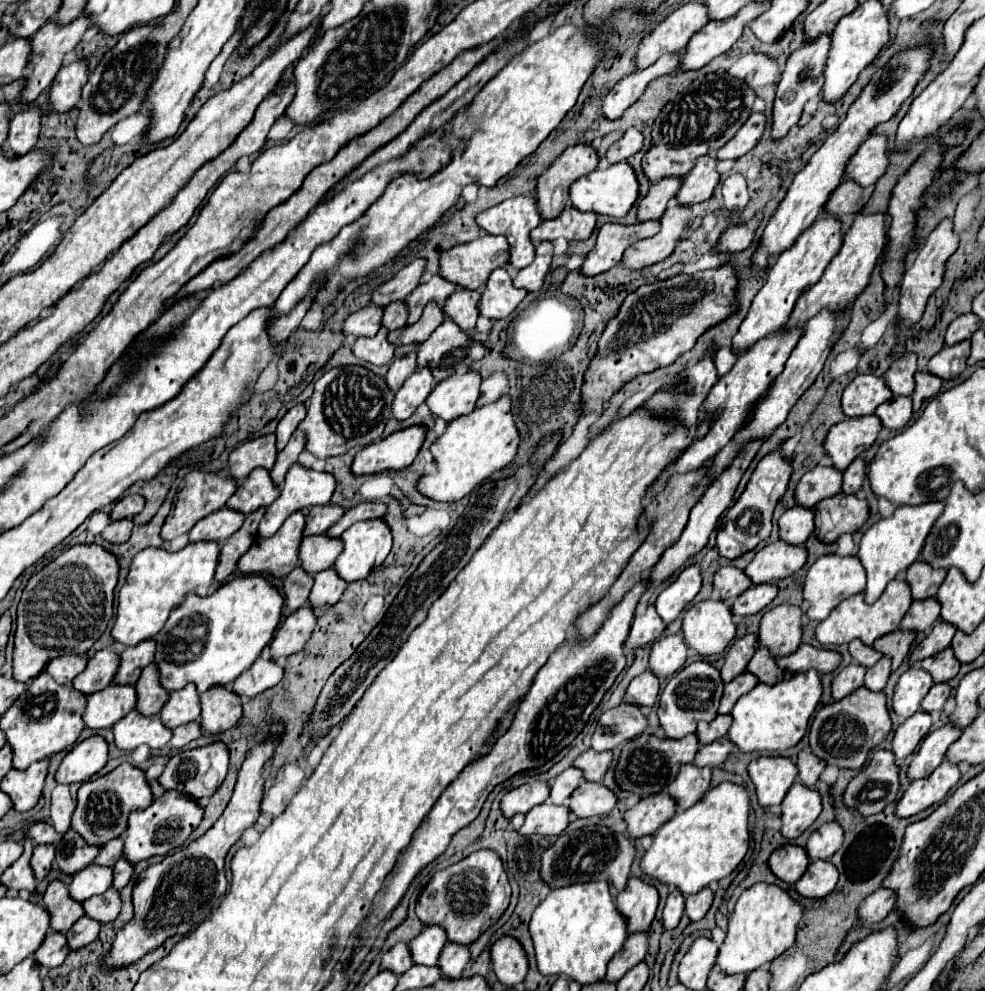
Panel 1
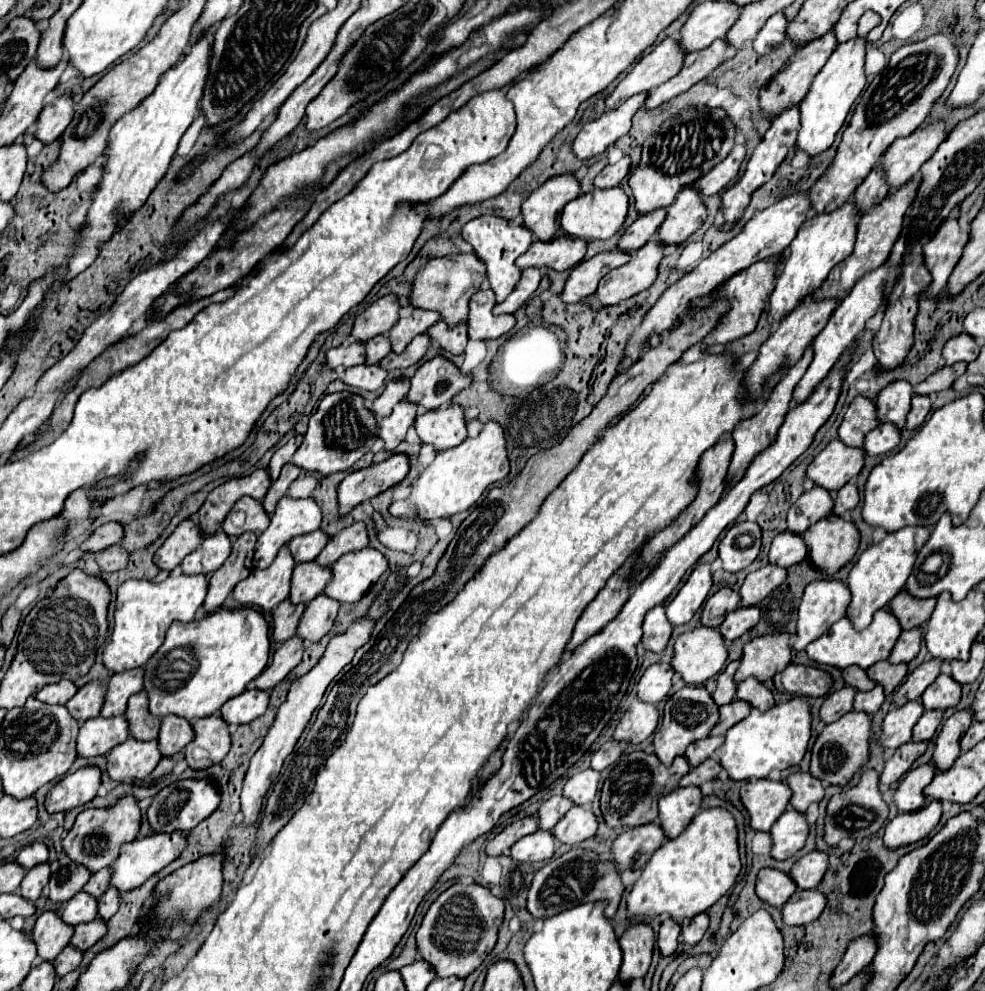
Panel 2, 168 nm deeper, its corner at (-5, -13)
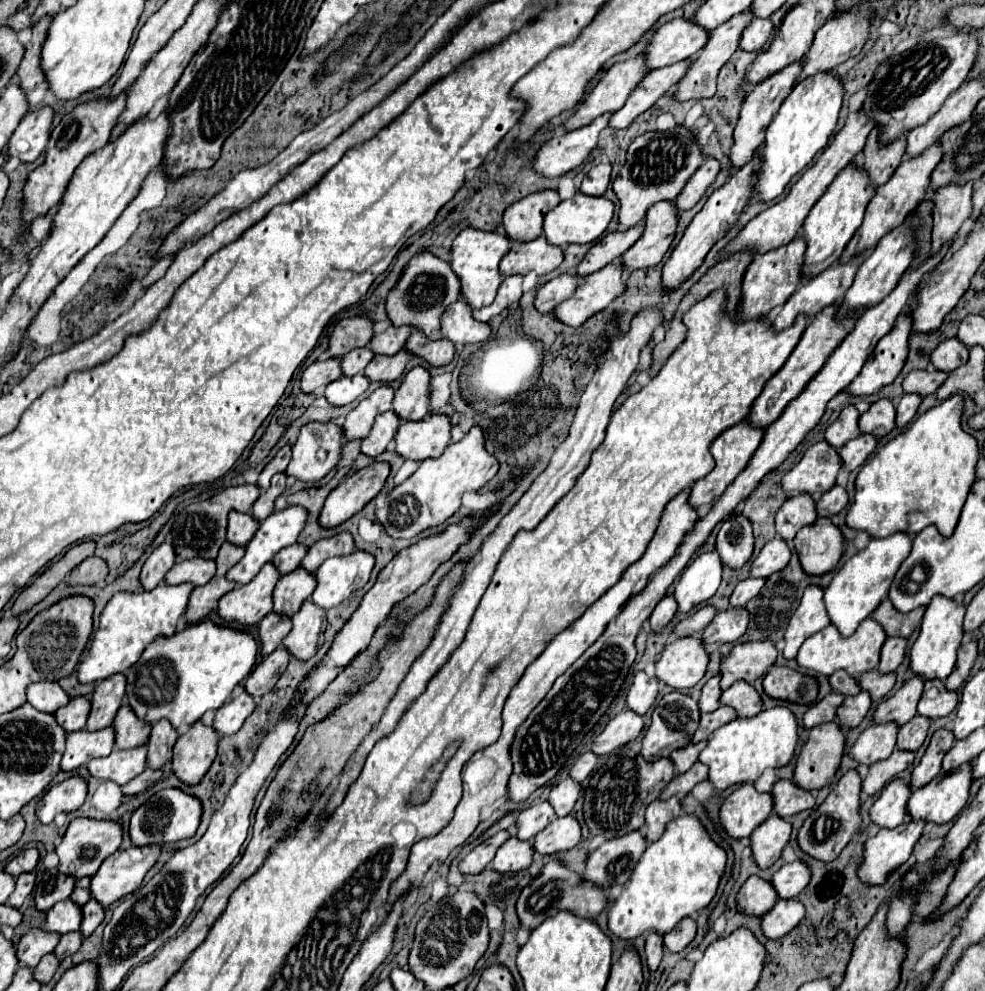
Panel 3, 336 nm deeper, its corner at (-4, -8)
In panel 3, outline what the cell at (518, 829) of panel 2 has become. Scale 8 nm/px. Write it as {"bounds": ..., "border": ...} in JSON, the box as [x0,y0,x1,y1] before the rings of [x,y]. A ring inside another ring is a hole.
{"bounds":[461,829,509,875],"border":[[[503,829],[503,831],[499,831],[497,835],[493,835],[493,837],[489,837],[487,841],[483,841],[481,845],[477,845],[477,847],[461,861],[461,871],[467,873],[467,875],[477,875],[477,873],[481,873],[481,871],[493,861],[497,849],[499,849],[499,847],[503,845],[503,841],[507,841],[507,839],[509,839],[509,831]]]}

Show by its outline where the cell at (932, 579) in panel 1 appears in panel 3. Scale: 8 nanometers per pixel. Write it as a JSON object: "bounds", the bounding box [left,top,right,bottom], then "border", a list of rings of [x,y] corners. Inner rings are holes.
{"bounds":[873,599,925,637],"border":[[[885,599],[875,609],[873,619],[885,627],[889,637],[909,637],[921,625],[923,615],[925,609],[913,609],[911,613],[895,613],[895,609],[891,609],[891,601]]]}

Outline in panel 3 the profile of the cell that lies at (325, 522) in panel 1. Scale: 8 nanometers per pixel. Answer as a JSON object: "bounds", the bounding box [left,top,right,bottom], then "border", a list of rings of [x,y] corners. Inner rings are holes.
{"bounds":[273,543,309,575],"border":[[[301,543],[287,545],[287,549],[281,549],[273,557],[273,563],[275,563],[275,567],[279,569],[281,575],[291,573],[293,569],[297,569],[301,565],[301,559],[307,555],[307,551],[309,551],[309,547],[307,545],[301,545]]]}

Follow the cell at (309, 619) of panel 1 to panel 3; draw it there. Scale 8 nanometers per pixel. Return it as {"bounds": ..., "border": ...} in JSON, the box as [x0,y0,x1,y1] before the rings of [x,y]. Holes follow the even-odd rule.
{"bounds":[245,647,291,697],"border":[[[283,647],[275,649],[273,653],[269,653],[269,655],[251,671],[251,675],[245,679],[245,689],[247,689],[247,693],[253,695],[253,697],[261,697],[261,695],[269,693],[269,691],[275,687],[279,675],[285,671],[289,659],[291,659],[291,655],[289,655],[287,649],[283,649]]]}

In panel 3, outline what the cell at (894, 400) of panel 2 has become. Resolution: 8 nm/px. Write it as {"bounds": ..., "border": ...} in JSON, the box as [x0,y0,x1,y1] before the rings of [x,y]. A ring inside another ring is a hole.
{"bounds":[859,399,895,437],"border":[[[891,399],[875,401],[869,411],[859,417],[859,427],[863,433],[873,433],[877,437],[887,435],[895,427],[895,405]]]}

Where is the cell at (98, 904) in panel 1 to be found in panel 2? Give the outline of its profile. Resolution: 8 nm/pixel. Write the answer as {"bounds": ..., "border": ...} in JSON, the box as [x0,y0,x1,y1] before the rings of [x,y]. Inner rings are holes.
{"bounds":[70,918,106,952],"border":[[[96,918],[92,922],[76,926],[74,936],[70,940],[70,946],[74,946],[74,948],[78,948],[78,950],[84,952],[84,950],[92,948],[104,934],[106,934],[106,922],[100,920],[100,918]]]}

